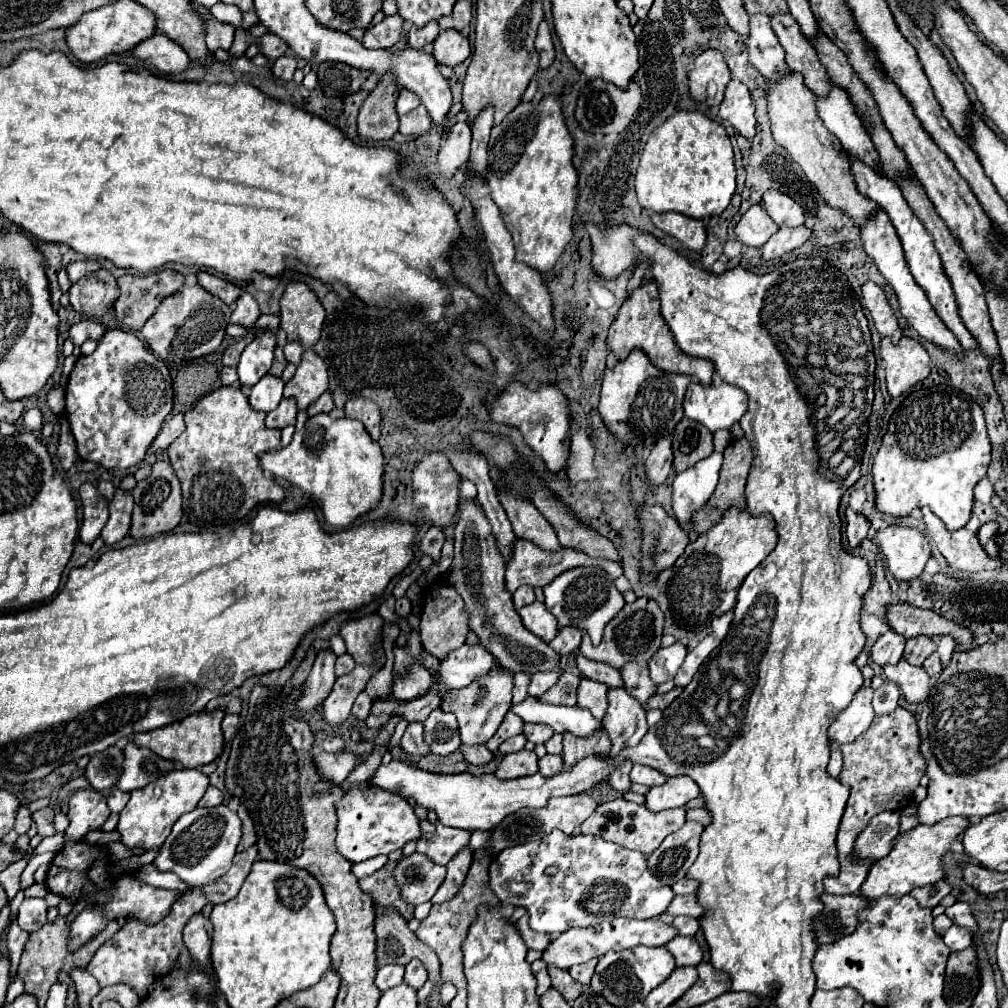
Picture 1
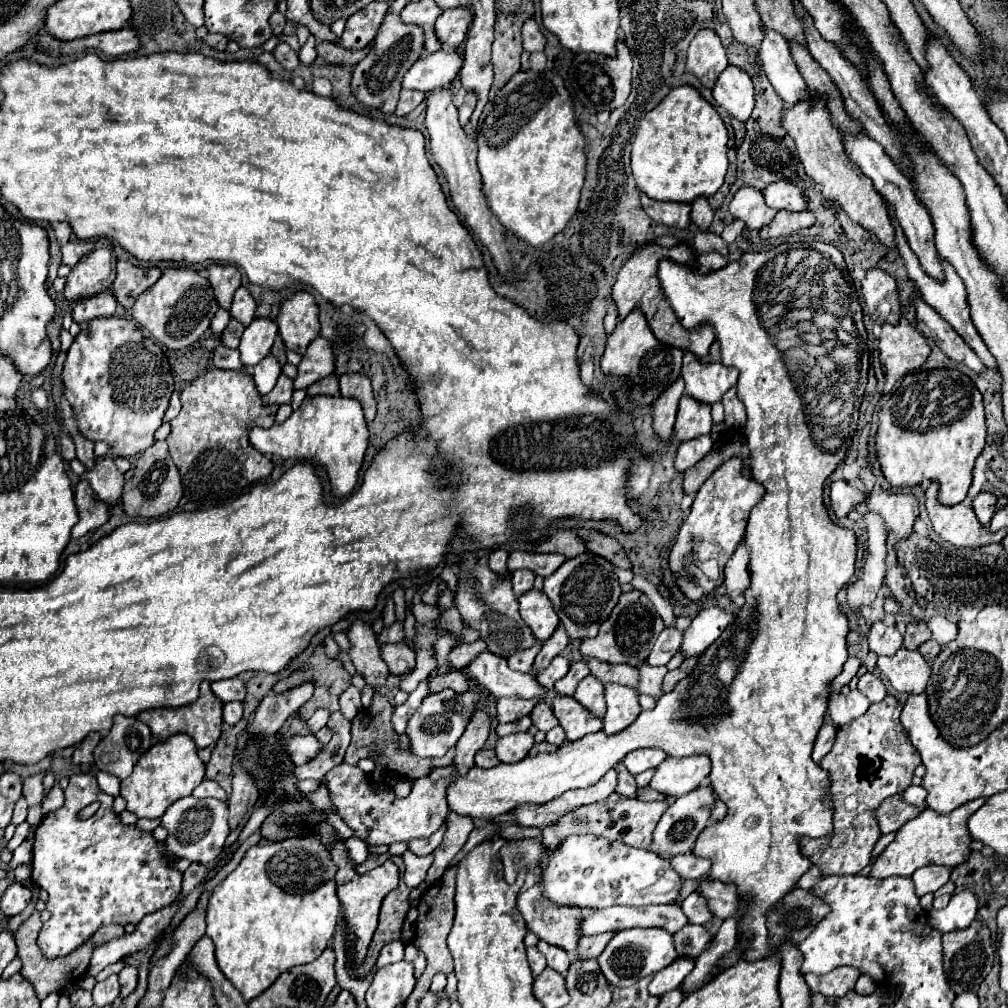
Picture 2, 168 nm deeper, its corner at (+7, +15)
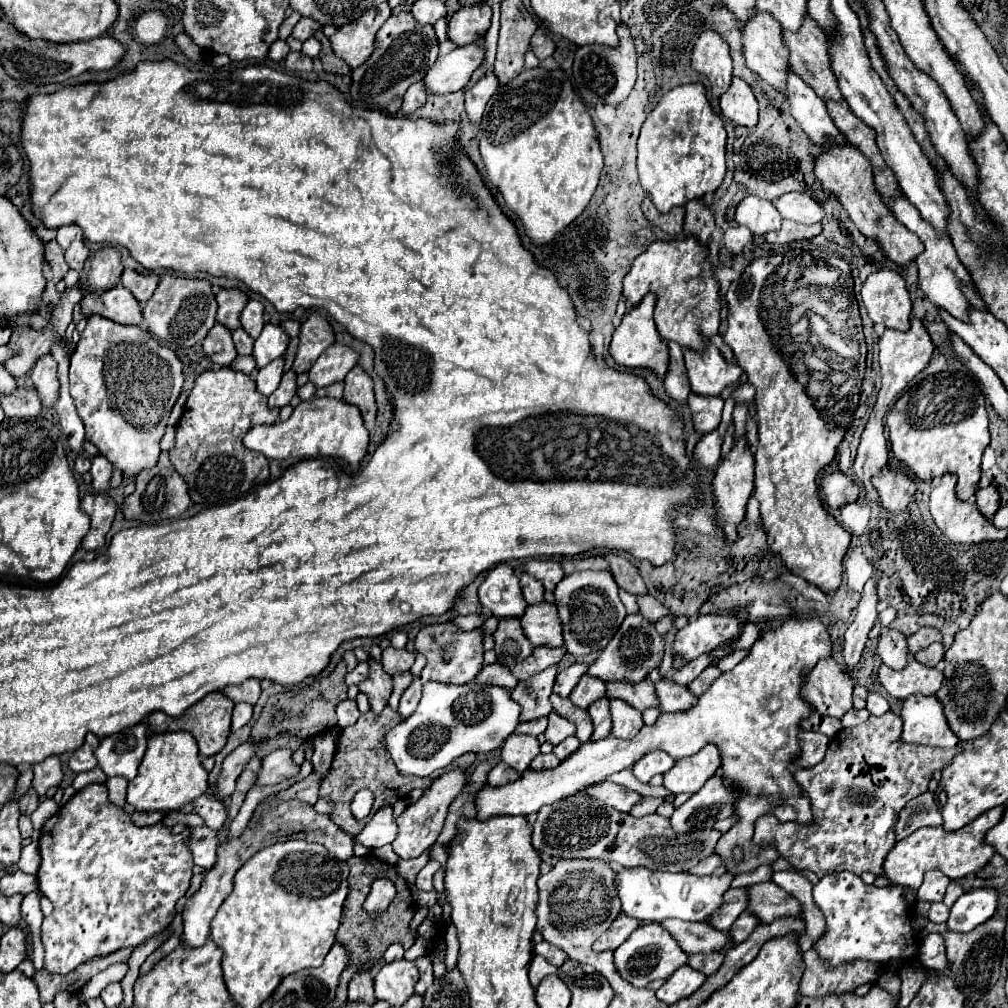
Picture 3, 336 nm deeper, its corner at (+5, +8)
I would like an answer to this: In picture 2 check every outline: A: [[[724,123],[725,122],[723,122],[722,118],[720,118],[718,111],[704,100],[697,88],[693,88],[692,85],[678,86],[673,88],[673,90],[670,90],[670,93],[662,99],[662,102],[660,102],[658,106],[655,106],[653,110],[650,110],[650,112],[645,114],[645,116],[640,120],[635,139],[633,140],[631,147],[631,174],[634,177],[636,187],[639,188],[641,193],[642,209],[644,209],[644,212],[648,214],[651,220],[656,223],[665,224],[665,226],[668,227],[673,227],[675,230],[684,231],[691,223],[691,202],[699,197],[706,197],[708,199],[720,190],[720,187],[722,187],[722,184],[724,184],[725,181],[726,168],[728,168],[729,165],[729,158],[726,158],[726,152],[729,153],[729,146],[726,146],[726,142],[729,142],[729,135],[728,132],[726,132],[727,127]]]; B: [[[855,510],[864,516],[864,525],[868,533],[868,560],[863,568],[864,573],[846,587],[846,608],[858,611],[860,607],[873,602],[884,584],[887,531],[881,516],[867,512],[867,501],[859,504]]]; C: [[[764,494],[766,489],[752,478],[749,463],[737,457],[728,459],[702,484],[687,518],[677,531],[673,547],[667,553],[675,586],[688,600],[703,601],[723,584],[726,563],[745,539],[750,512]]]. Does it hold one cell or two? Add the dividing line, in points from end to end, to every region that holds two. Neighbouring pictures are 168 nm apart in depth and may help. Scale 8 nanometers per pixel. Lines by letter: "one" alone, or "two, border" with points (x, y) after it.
A: two, border (641, 193), (645, 193), (651, 199), (659, 201), (670, 200), (690, 203)
B: one
C: one

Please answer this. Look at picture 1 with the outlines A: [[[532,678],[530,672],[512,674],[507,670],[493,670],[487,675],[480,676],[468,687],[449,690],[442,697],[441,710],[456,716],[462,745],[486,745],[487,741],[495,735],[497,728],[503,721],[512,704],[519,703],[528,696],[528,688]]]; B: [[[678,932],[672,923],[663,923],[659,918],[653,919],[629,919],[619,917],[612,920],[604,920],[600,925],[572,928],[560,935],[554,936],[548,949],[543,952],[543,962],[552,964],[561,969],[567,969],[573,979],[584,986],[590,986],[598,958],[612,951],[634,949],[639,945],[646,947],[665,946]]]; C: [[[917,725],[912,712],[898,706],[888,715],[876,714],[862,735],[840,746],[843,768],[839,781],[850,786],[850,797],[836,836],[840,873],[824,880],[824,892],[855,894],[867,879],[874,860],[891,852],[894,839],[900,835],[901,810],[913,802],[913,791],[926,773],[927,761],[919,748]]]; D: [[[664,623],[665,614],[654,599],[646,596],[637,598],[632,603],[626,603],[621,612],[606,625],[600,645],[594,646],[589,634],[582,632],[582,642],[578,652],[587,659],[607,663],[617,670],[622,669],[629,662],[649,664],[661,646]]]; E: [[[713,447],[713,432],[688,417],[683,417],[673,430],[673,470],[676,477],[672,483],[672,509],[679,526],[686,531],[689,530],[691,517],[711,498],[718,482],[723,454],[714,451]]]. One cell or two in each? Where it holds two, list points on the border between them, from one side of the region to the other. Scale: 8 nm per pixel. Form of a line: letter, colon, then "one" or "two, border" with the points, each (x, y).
A: two, border (512, 674), (512, 689), (512, 703)
B: two, border (597, 958), (590, 958), (585, 962), (575, 964), (568, 970)
C: two, border (900, 811), (887, 809), (879, 812), (854, 840), (854, 853), (858, 857), (873, 860)
D: one
E: two, border (714, 451), (681, 472), (676, 473)

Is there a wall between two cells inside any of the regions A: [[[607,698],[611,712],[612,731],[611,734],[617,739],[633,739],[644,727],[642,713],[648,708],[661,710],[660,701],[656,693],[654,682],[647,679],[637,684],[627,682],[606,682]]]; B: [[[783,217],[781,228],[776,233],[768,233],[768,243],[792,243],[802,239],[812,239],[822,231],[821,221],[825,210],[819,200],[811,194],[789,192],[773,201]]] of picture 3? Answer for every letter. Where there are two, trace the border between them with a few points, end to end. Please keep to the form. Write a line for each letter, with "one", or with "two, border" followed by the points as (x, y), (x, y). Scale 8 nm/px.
A: two, border (609, 698), (621, 698), (641, 713)
B: two, border (783, 220), (792, 219), (804, 223), (819, 223)

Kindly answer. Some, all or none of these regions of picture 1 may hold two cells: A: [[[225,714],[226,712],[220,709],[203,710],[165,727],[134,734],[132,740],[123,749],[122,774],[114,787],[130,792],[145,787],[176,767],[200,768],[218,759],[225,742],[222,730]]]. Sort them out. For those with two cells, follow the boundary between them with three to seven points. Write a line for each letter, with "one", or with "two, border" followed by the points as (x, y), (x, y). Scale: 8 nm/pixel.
A: two, border (132, 739), (137, 745), (148, 747), (160, 756), (171, 760), (177, 766)

